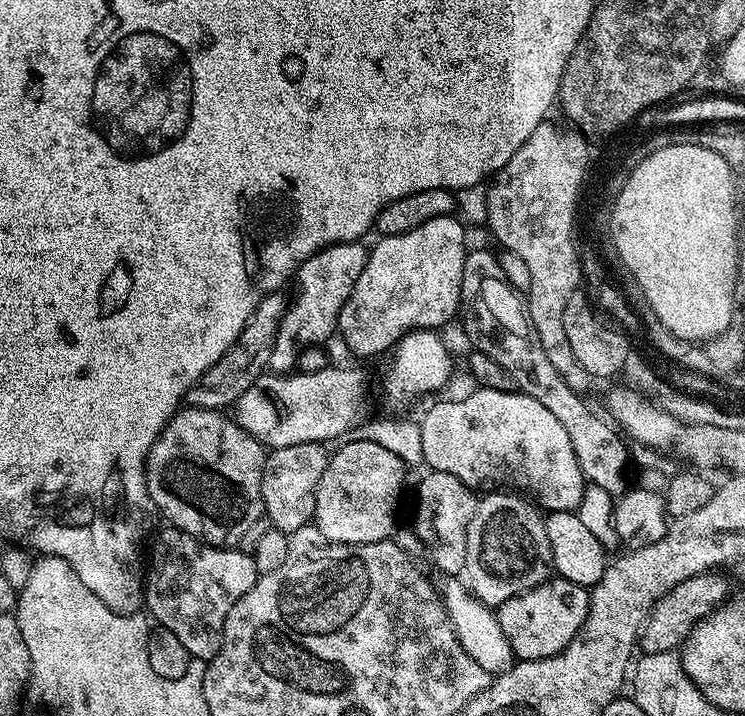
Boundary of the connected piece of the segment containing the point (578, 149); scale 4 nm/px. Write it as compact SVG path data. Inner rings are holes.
M540 124L538 130L518 146L514 158L506 162L502 171L491 177L484 208L488 211L488 228L501 244L499 247L505 252L518 254L530 270L526 307L534 322L534 330L538 330L538 342L542 342L546 358L550 358L554 370L558 370L562 382L566 382L570 390L584 394L594 380L586 374L583 366L578 366L578 358L574 358L561 317L568 292L576 283L576 263L568 229L576 184L580 182L586 159L584 145L580 141L581 133L575 130L565 130L557 135L552 128Z

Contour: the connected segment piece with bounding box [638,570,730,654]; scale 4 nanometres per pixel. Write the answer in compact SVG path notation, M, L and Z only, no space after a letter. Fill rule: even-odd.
M716 570L703 572L697 576L686 578L686 582L674 586L674 590L667 592L652 608L648 621L644 623L638 641L639 651L650 654L677 651L683 645L684 639L690 634L692 627L729 599L728 580L720 575L724 574Z

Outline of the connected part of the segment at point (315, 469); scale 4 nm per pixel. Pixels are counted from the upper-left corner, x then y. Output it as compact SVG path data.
M323 443L299 444L271 449L264 458L262 496L267 523L279 532L289 534L313 523L318 482L328 465L329 449Z

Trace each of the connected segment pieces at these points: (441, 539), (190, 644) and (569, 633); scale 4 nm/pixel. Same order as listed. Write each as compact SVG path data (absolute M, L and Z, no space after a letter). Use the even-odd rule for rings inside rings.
M425 471L416 488L416 534L428 546L433 560L449 577L456 578L466 566L466 534L478 499L477 493L458 482L454 474Z
M162 528L159 529L160 537L157 538L152 552L150 548L150 563L147 565L144 581L144 603L147 611L152 611L151 619L156 619L155 623L159 627L178 634L182 646L186 646L190 655L198 660L210 661L220 653L220 643L224 641L224 623L230 610L256 585L256 561L249 553L247 556L244 552L236 552L240 550L235 547L203 544L201 540L196 540L177 528Z
M549 578L544 583L499 605L496 617L517 661L541 660L558 654L578 634L588 617L589 589L569 580Z

